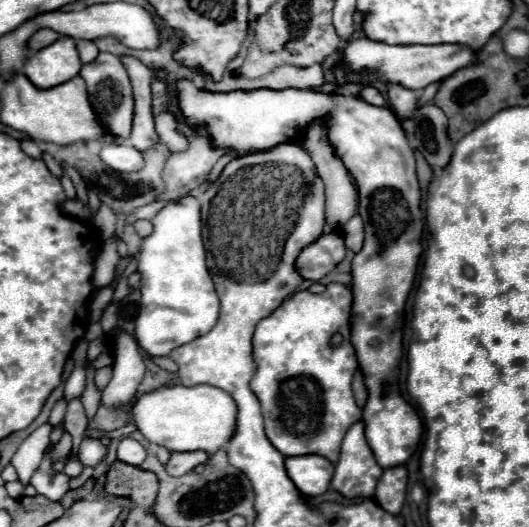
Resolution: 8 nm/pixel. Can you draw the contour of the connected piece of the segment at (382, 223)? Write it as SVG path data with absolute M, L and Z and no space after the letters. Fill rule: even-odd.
M180 81L178 91L180 109L186 121L202 125L202 133L210 133L216 147L234 151L254 153L270 149L278 143L296 139L312 119L326 117L328 137L338 157L356 179L360 193L360 217L364 219L366 233L364 247L352 259L350 283L350 341L368 389L368 399L362 413L366 441L380 467L388 469L404 465L420 443L422 421L398 389L398 367L402 359L400 317L418 272L424 215L420 209L420 185L414 151L410 149L396 115L388 107L372 107L370 103L344 95L324 95L317 89L206 93L192 81Z

